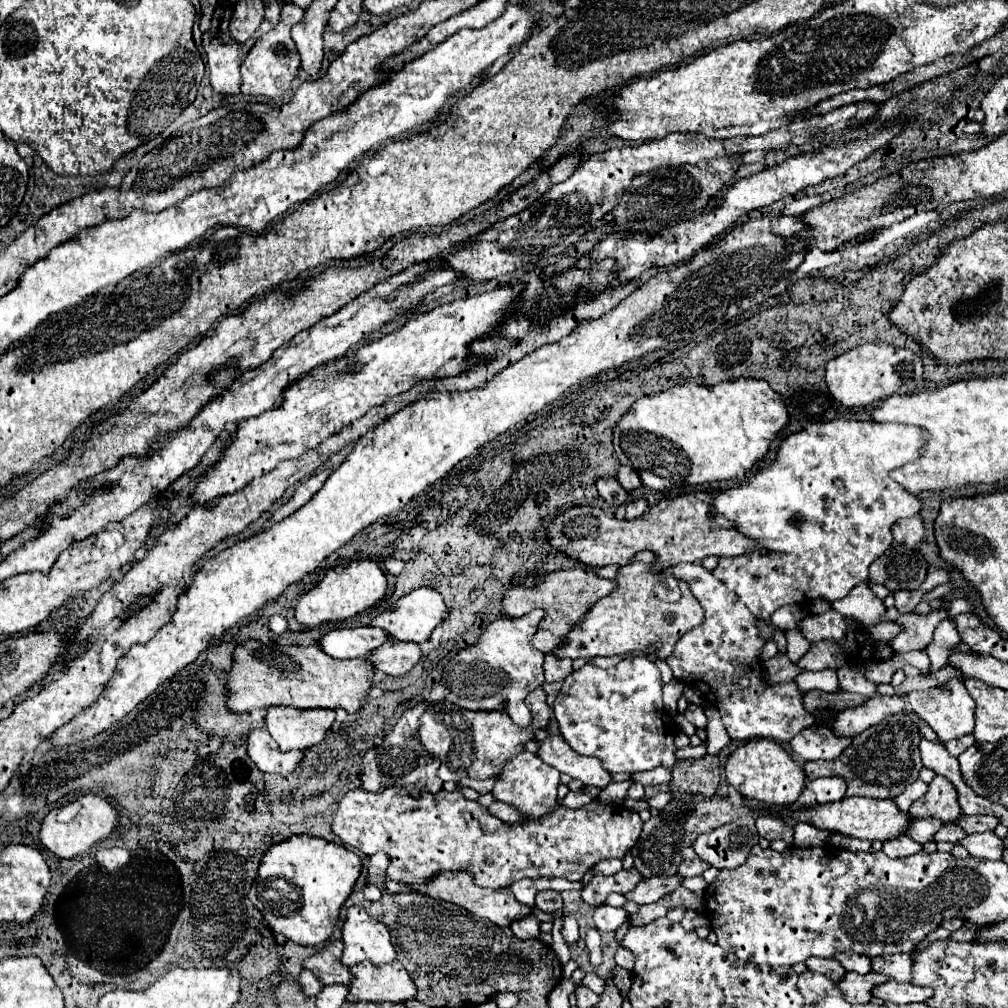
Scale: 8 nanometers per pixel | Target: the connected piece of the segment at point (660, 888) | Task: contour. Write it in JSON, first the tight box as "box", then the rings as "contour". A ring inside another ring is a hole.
{"box":[626,876,682,904],"contour":[[[652,876],[646,880],[640,880],[640,884],[626,894],[628,900],[636,904],[652,904],[660,900],[660,896],[666,896],[668,892],[674,892],[682,886],[682,876]]]}

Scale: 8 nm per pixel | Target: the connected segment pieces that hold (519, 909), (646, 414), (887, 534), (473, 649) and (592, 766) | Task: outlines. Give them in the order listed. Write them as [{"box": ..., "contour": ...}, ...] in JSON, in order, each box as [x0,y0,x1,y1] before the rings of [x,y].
[{"box":[412,872,534,928],"contour":[[[442,872],[442,874],[436,876],[434,880],[430,880],[428,884],[424,884],[424,886],[414,884],[412,888],[414,888],[416,892],[428,894],[428,896],[432,896],[432,898],[440,898],[440,900],[452,902],[452,904],[456,904],[456,906],[462,906],[462,908],[470,910],[472,914],[476,914],[478,918],[492,920],[492,922],[498,924],[500,928],[508,928],[508,924],[512,924],[512,920],[520,920],[520,916],[530,916],[532,910],[534,910],[532,906],[518,902],[510,890],[488,890],[488,888],[476,886],[470,872]]]},{"box":[614,378,790,490],"contour":[[[740,378],[736,382],[720,382],[716,386],[682,384],[666,392],[640,398],[632,404],[614,428],[614,450],[620,462],[634,468],[644,486],[652,490],[670,490],[674,486],[700,486],[712,482],[744,480],[758,462],[770,452],[770,442],[788,426],[790,414],[780,396],[764,382]]]},{"box":[712,418,922,620],"contour":[[[838,418],[832,422],[810,424],[802,432],[792,434],[780,444],[774,464],[750,476],[748,484],[720,492],[714,502],[716,514],[734,520],[742,534],[754,538],[758,548],[768,548],[770,554],[760,554],[756,548],[754,554],[720,558],[720,564],[712,574],[722,580],[728,590],[736,592],[760,620],[768,620],[776,608],[786,604],[799,606],[814,598],[828,602],[842,600],[858,582],[868,580],[870,564],[892,544],[890,526],[900,518],[920,514],[922,502],[918,496],[890,480],[890,472],[920,458],[922,446],[922,428],[892,422],[882,424]]]},{"box":[442,610,544,710],"contour":[[[534,610],[520,618],[494,620],[476,644],[460,650],[456,658],[448,662],[442,678],[446,700],[466,710],[504,710],[504,706],[510,706],[512,690],[524,690],[528,694],[540,686],[544,652],[532,648],[532,636],[542,618],[544,610]]]},{"box":[538,734,612,788],"contour":[[[558,734],[540,740],[538,756],[586,786],[606,788],[612,782],[612,774],[604,772],[604,764],[600,764],[600,760],[574,752],[574,748]]]}]

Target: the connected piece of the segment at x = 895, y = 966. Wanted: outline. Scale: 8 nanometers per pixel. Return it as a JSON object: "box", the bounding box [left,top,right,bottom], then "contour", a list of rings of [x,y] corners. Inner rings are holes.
{"box":[872,954,912,982],"contour":[[[892,954],[872,958],[872,970],[896,982],[912,982],[912,954]]]}

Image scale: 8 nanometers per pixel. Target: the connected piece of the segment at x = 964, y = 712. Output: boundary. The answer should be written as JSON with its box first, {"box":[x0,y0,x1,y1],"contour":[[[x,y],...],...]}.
{"box":[908,680,974,742],"contour":[[[952,680],[944,688],[946,690],[930,688],[930,690],[924,690],[924,692],[910,692],[908,694],[910,708],[924,722],[928,722],[928,726],[938,734],[940,742],[960,738],[960,736],[968,736],[968,734],[974,732],[974,700],[972,700],[972,696],[968,696],[968,690],[964,688],[964,684],[960,680]]]}

